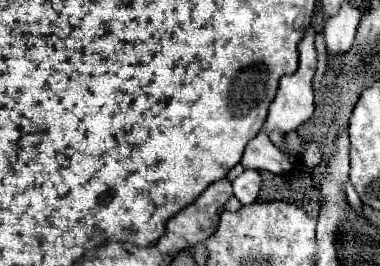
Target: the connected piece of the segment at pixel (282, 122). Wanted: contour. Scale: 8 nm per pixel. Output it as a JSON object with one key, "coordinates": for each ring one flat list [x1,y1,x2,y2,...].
{"coordinates":[[310,25,302,37,302,41,298,43,298,51,300,51,300,65,298,71,292,75,286,75,280,79,280,87,276,93,276,99,270,105,268,111,268,119,266,119,266,133,270,133,272,129,280,129,282,133,288,133,292,129,298,129,304,121,308,121,314,113,314,89,312,89,312,77,316,73,316,49,314,49,314,27]]}

